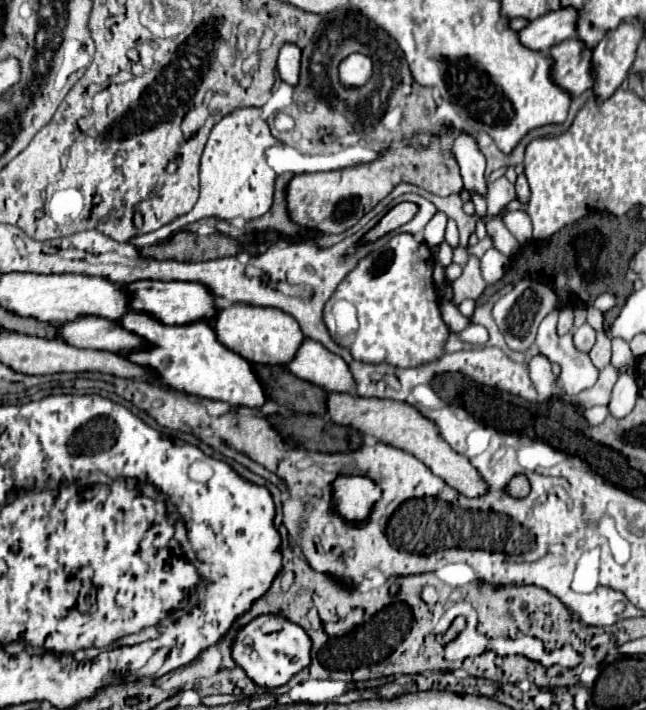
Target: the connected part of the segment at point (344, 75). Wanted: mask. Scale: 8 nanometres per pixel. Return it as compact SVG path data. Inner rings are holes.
M360 52L346 56L338 66L338 82L344 90L356 90L372 78L372 58Z

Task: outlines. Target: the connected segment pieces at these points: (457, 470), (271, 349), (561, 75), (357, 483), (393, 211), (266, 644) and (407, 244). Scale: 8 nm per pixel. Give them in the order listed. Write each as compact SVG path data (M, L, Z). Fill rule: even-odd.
M330 392L328 396L328 412L336 424L352 426L360 430L363 437L363 445L376 446L386 444L400 448L418 460L422 460L434 474L438 474L448 486L456 488L460 494L468 498L484 496L488 492L488 484L484 484L484 478L476 468L470 464L466 456L460 456L450 448L450 444L440 436L436 424L420 414L418 408L398 402L398 400L378 400L378 398L362 398L354 394L336 394Z
M232 304L230 308L220 310L214 330L226 348L234 350L248 362L266 366L288 366L288 360L296 356L296 348L300 348L300 344L306 340L306 336L300 332L300 324L296 324L296 320L286 312L278 308L258 308L246 304Z
M564 40L548 50L548 56L556 60L552 68L552 76L556 84L568 90L572 96L580 96L584 90L592 88L592 48L584 52L584 44L580 40Z
M344 476L334 482L334 504L346 520L366 520L372 504L368 504L368 478Z
M400 202L400 204L396 204L394 208L390 208L382 218L380 218L380 222L374 226L374 228L370 228L366 234L364 234L364 244L372 244L372 242L376 242L378 238L382 238L382 236L386 236L386 234L390 234L392 230L396 230L396 228L400 228L402 224L406 224L408 220L412 220L412 216L416 214L416 204L414 202Z
M258 616L246 628L242 628L232 646L232 658L238 666L246 670L246 674L262 688L276 688L286 684L292 676L304 670L310 664L312 640L298 624L284 620L280 616ZM274 622L274 624L266 624Z
M408 232L392 236L382 248L360 260L324 308L324 322L332 338L348 348L354 360L362 362L388 362L400 368L412 368L436 360L444 352L448 326L440 318L430 262L428 244ZM342 302L348 310L338 308Z

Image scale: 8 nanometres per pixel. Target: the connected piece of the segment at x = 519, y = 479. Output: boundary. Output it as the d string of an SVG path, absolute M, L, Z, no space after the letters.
M518 474L518 476L514 476L514 478L508 482L508 486L504 488L504 492L506 492L508 496L512 496L512 498L524 498L524 496L528 496L528 492L530 492L530 482L528 482L528 478L526 478L524 474Z

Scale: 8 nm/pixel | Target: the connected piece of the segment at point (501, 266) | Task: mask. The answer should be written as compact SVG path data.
M490 248L490 250L482 256L480 264L482 264L480 268L482 268L484 280L486 280L488 284L494 284L494 282L498 282L498 280L502 278L502 274L504 274L504 270L506 270L506 264L508 264L508 258L506 258L502 252L498 252L496 248Z

